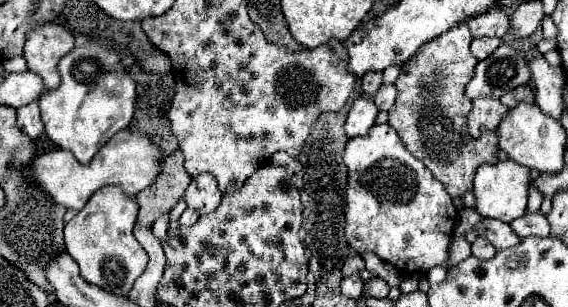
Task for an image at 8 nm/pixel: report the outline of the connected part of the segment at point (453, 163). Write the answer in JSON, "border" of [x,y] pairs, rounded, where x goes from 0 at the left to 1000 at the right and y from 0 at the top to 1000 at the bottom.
{"border":[[[812,72],[738,156],[734,182],[706,215],[695,267],[699,326],[685,358],[685,404],[699,423],[713,482],[759,554],[762,580],[783,606],[794,645],[833,612],[833,573],[847,534],[871,534],[879,521],[871,430],[850,430],[843,450],[829,450],[822,430],[829,326],[819,313],[819,280],[840,215],[840,189],[826,163],[829,130],[822,78]]]}

